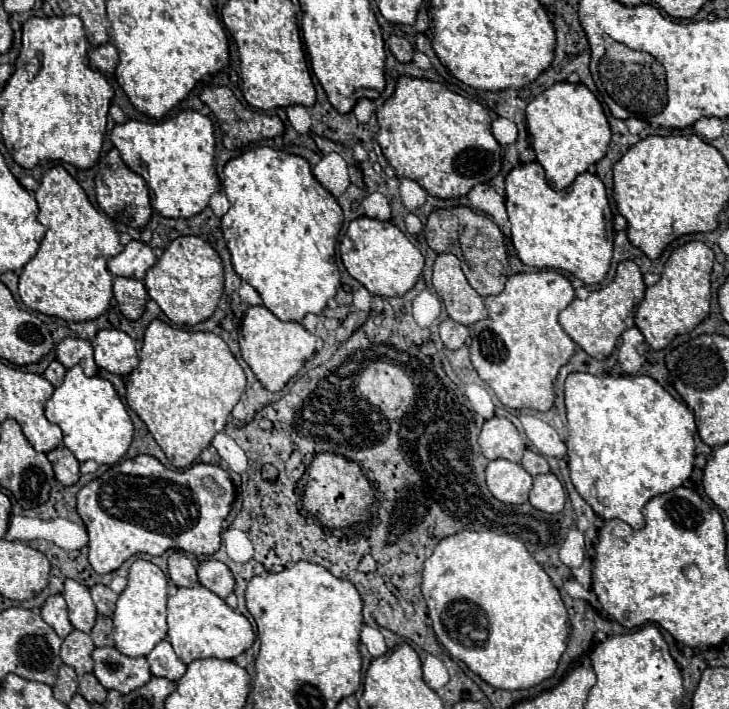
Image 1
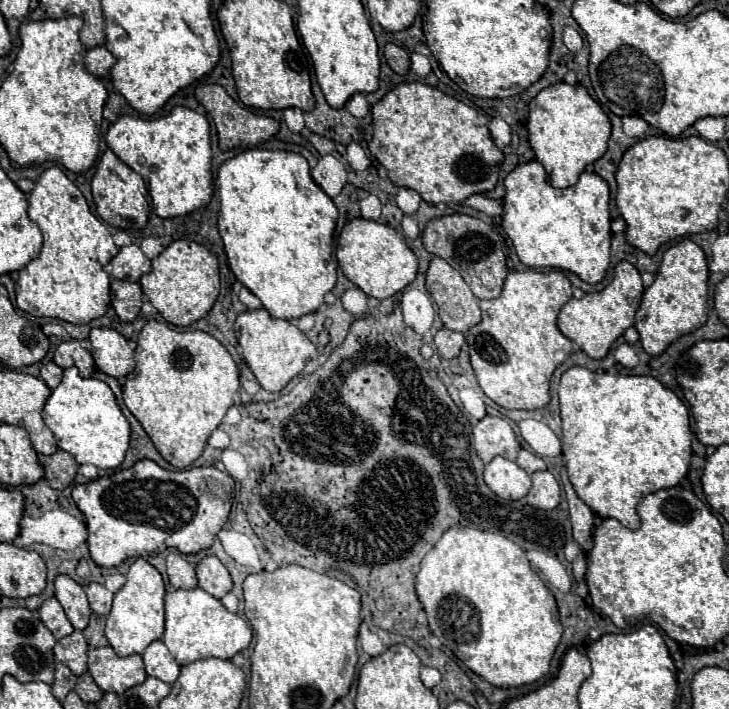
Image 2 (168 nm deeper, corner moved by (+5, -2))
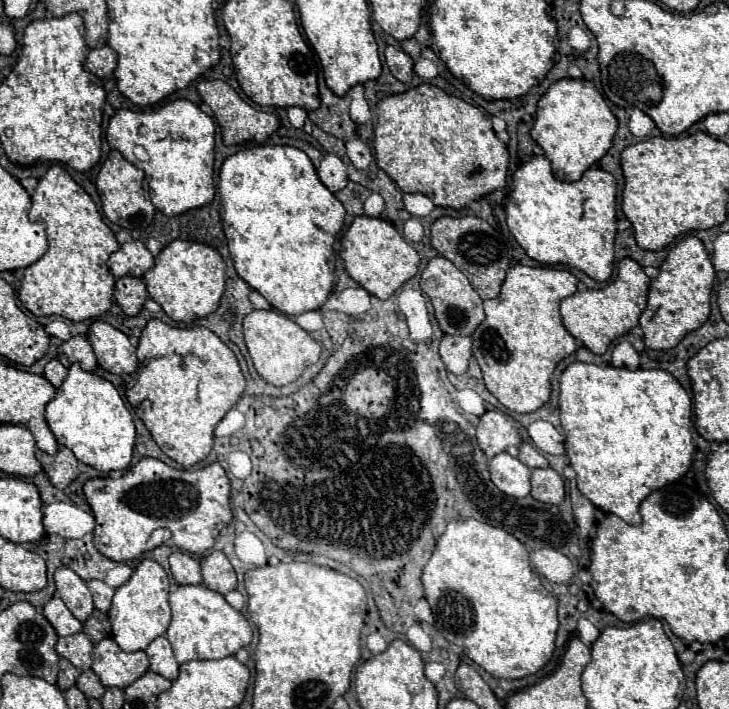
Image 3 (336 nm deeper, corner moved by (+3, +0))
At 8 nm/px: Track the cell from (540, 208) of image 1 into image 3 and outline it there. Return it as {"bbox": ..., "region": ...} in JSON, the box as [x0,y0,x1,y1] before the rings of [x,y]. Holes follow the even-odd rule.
{"bbox":[505,156,615,282],"region":[[[533,156],[513,174],[513,190],[505,206],[507,226],[529,258],[541,264],[573,266],[603,282],[613,272],[615,196],[615,178],[601,168],[589,168],[577,182],[559,182],[551,174],[549,160]]]}

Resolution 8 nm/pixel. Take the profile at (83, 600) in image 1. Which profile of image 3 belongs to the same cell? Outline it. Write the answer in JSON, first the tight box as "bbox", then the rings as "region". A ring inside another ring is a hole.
{"bbox":[55,566,95,622],"region":[[[61,566],[55,572],[55,586],[57,586],[59,598],[63,598],[71,614],[79,618],[79,622],[85,622],[95,608],[87,584],[71,568]]]}

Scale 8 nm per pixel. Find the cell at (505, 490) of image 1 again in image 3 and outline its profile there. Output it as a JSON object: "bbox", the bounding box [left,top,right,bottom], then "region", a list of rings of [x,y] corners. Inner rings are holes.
{"bbox":[489,454,531,498],"region":[[[497,454],[489,464],[493,484],[507,496],[521,498],[531,492],[531,470],[509,454]]]}

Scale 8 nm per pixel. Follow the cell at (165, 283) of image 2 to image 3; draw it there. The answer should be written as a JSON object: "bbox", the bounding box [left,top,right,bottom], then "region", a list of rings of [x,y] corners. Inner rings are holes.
{"bbox":[143,240,225,322],"region":[[[173,240],[155,258],[155,266],[143,274],[149,296],[175,322],[193,322],[217,310],[225,288],[225,262],[221,254],[201,242]]]}

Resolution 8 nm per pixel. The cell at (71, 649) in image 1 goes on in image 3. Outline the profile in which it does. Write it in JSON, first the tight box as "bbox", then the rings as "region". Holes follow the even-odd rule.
{"bbox":[55,632,93,670],"region":[[[79,632],[79,634],[71,634],[65,638],[57,640],[55,646],[57,654],[67,658],[77,670],[89,670],[91,668],[91,650],[93,650],[93,642],[87,638],[87,634]]]}

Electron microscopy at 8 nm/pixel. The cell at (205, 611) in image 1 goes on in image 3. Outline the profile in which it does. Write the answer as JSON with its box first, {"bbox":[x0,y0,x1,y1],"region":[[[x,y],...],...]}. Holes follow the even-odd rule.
{"bbox":[167,584,253,664],"region":[[[203,584],[177,586],[177,590],[169,594],[169,606],[171,606],[171,612],[173,612],[173,618],[171,618],[171,624],[169,624],[169,630],[167,630],[167,638],[173,646],[175,660],[179,664],[185,664],[189,660],[227,658],[227,656],[233,656],[239,648],[245,648],[252,641],[253,630],[249,626],[249,622],[245,620],[245,616],[241,612],[237,612],[233,606],[229,606],[227,600],[219,592],[213,592],[213,590],[205,588]]]}

